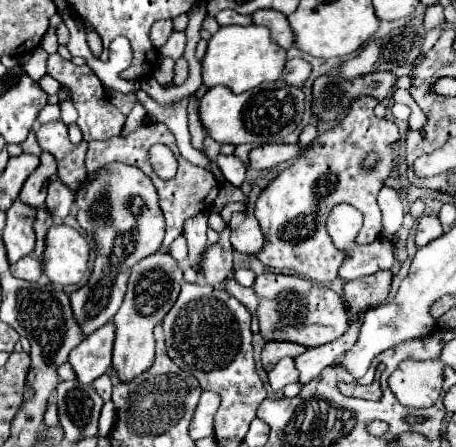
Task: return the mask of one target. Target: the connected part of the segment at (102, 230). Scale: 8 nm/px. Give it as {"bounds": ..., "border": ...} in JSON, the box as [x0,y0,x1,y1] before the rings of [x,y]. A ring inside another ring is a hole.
{"bounds":[71,163,165,335],"border":[[[111,163],[87,177],[89,183],[75,195],[79,207],[77,221],[87,229],[97,245],[97,259],[89,281],[71,293],[71,309],[83,335],[89,335],[113,319],[123,303],[127,281],[133,265],[159,251],[165,231],[165,219],[159,209],[157,191],[151,179],[137,167],[125,163]]]}

